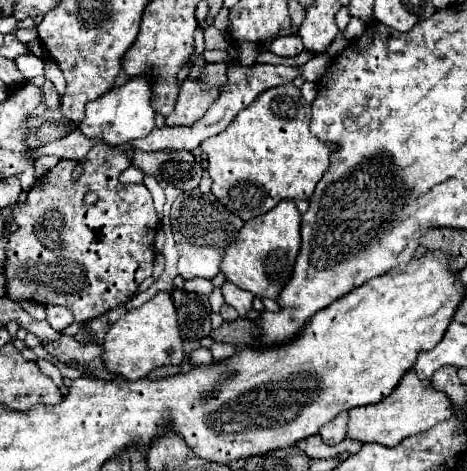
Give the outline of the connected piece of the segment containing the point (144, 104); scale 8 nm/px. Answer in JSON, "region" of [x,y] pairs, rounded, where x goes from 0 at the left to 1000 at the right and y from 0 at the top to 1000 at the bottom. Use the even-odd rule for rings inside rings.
{"region":[[[306,157],[276,166],[263,183],[246,183],[182,229],[182,255],[169,259],[169,272],[191,293],[212,293],[233,310],[272,306],[281,297],[315,289],[332,272],[332,234],[323,225],[328,212],[328,161]]]}

